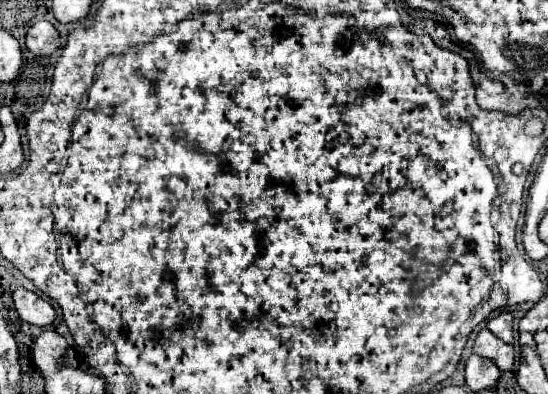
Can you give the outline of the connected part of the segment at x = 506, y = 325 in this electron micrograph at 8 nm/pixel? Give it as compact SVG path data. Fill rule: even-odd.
M499 313L497 317L489 319L487 329L501 341L513 343L513 315L511 313Z

